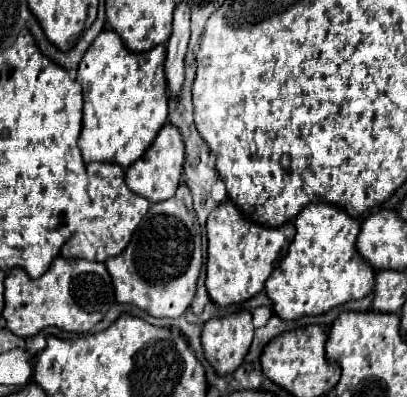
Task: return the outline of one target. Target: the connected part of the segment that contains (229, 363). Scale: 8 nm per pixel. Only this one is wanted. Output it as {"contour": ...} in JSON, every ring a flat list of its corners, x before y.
{"contour":[[249,310,205,322,201,342,205,358,217,374,231,374,243,362,253,340,253,330]]}

